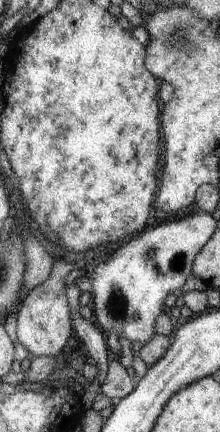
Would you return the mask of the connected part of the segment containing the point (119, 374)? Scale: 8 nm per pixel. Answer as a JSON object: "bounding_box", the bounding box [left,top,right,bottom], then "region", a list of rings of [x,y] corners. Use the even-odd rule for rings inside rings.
{"bounding_box":[101,356,138,404],"region":[[[112,356],[108,363],[104,382],[101,384],[101,391],[115,404],[134,390],[136,382],[138,382],[136,376],[132,378],[130,372],[126,370],[126,361]]]}

